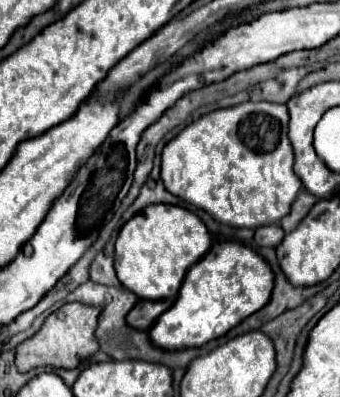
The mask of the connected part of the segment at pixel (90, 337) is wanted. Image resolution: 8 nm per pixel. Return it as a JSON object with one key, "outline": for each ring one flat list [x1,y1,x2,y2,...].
{"outline":[[66,303,58,311,48,315,48,319,40,327,40,331,34,337,22,341,16,347,16,367,18,367,18,371,28,373,30,369,46,367,46,365,64,367,64,369,78,367,78,363,82,359,86,359,86,357,90,357,98,351,98,341,94,337,94,331,98,327,100,311,102,311,100,307,92,307,92,305]]}

